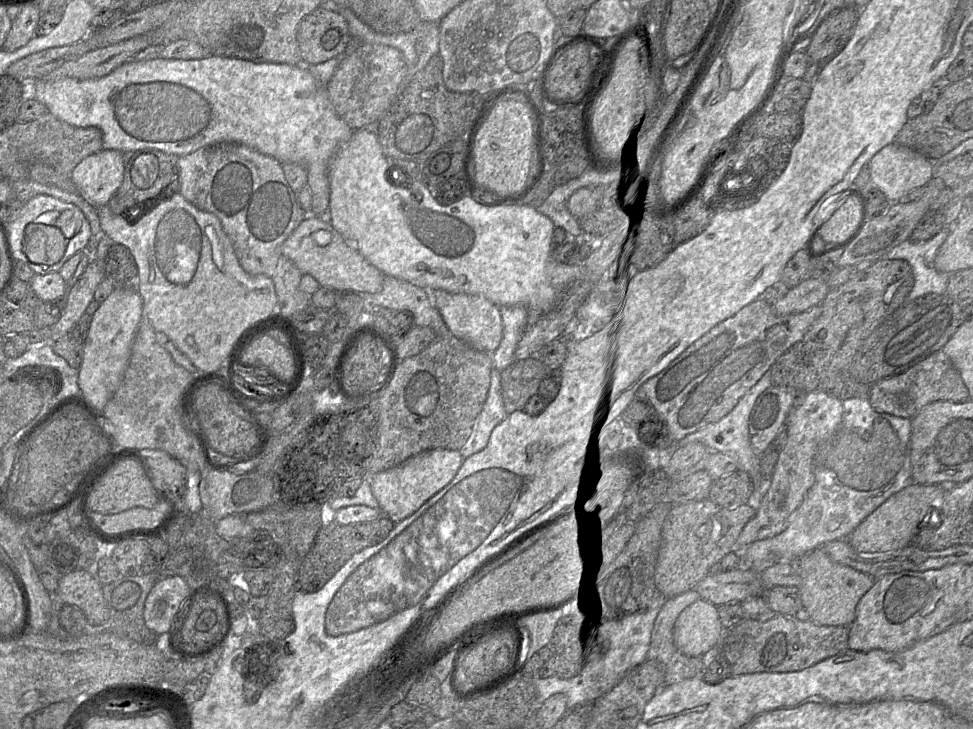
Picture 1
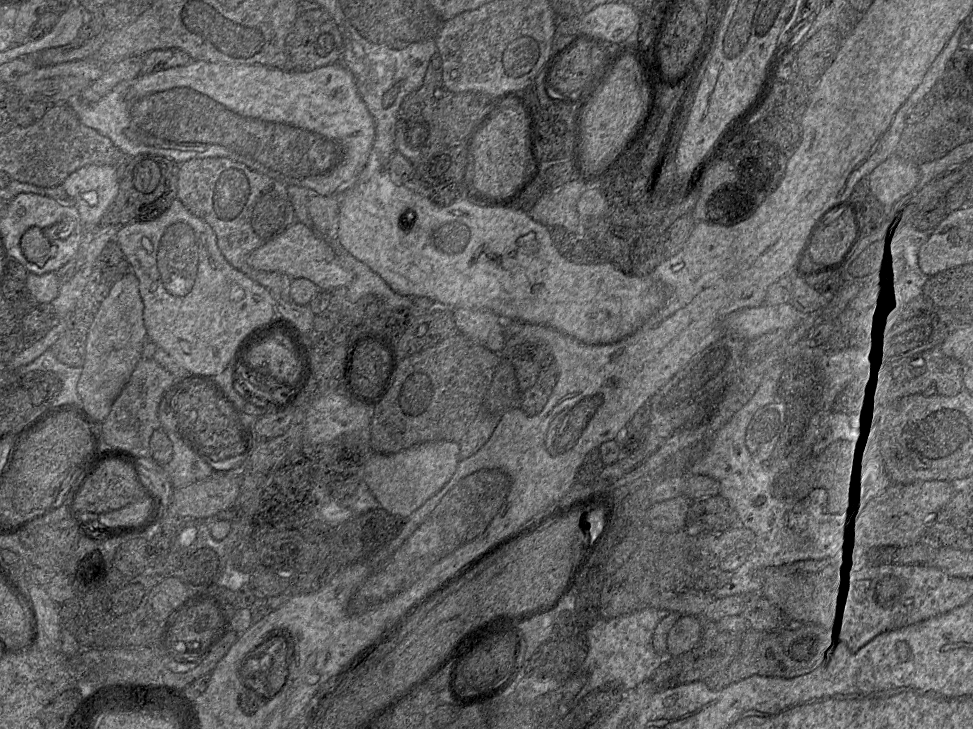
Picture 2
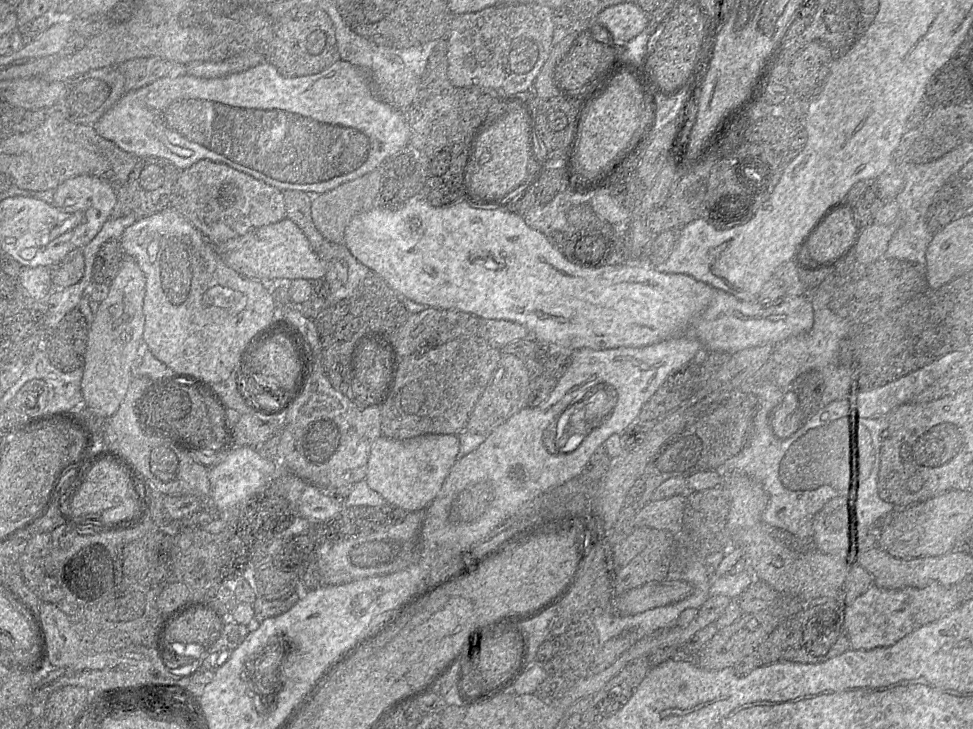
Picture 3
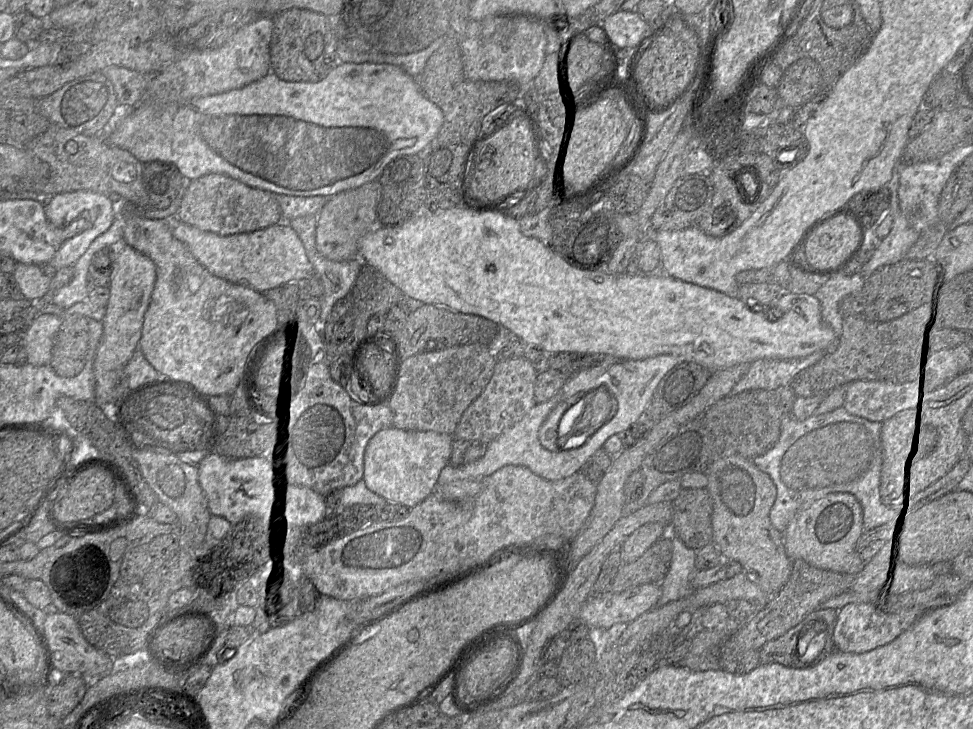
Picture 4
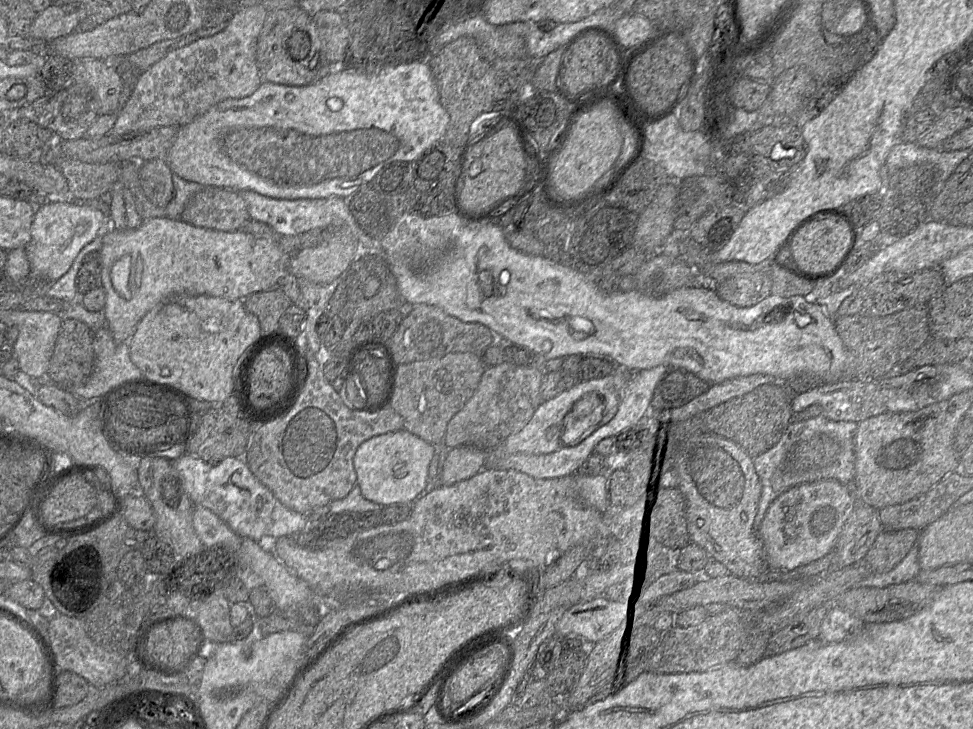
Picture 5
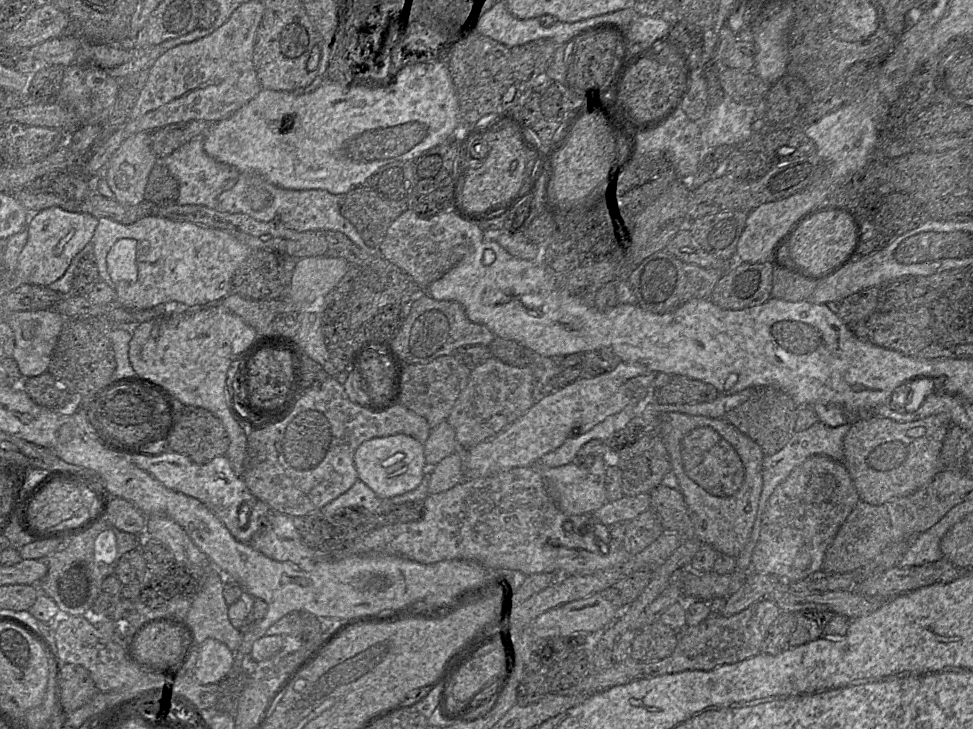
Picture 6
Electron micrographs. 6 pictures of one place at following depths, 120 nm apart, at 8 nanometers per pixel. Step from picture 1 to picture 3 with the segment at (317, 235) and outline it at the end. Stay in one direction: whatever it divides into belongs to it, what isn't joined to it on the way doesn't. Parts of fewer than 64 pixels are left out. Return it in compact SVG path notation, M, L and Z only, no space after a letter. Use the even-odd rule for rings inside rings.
M287 218L214 246L227 266L245 277L264 283L296 279L317 280L324 279L326 275L324 263L313 251L304 233Z

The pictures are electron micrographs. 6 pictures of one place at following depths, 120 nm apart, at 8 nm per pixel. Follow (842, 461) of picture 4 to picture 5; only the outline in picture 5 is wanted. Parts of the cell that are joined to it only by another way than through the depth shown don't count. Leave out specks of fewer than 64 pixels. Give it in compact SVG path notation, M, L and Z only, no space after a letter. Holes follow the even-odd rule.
M824 415L801 422L791 422L778 444L754 459L755 469L762 483L762 495L754 522L755 531L759 531L771 504L786 490L802 484L800 476L802 473L836 465L844 428L857 429L857 423L833 421Z

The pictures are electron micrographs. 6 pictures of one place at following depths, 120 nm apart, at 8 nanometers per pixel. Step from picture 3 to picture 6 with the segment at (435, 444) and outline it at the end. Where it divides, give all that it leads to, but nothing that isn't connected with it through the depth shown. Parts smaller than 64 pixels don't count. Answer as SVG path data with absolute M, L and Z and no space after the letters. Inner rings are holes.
M403 434L363 442L354 454L354 465L358 480L365 483L381 499L389 499L414 490L429 469L423 443Z

